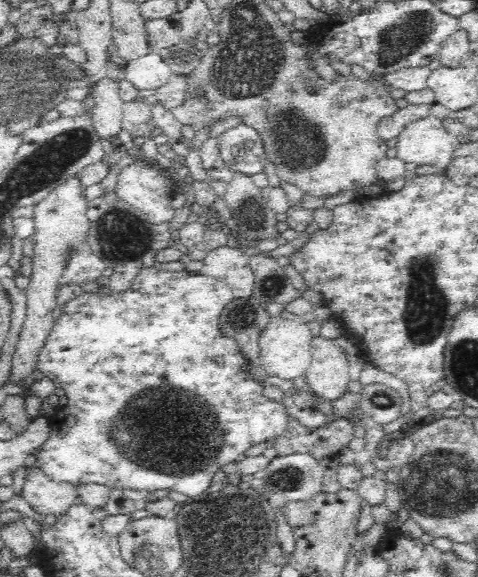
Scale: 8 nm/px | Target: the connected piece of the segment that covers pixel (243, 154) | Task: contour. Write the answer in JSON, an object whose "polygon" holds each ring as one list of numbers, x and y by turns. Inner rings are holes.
{"polygon":[[240,123,215,136,215,139,219,157,233,174,241,173,252,177,263,172,268,156,264,151,263,141,255,129]]}

